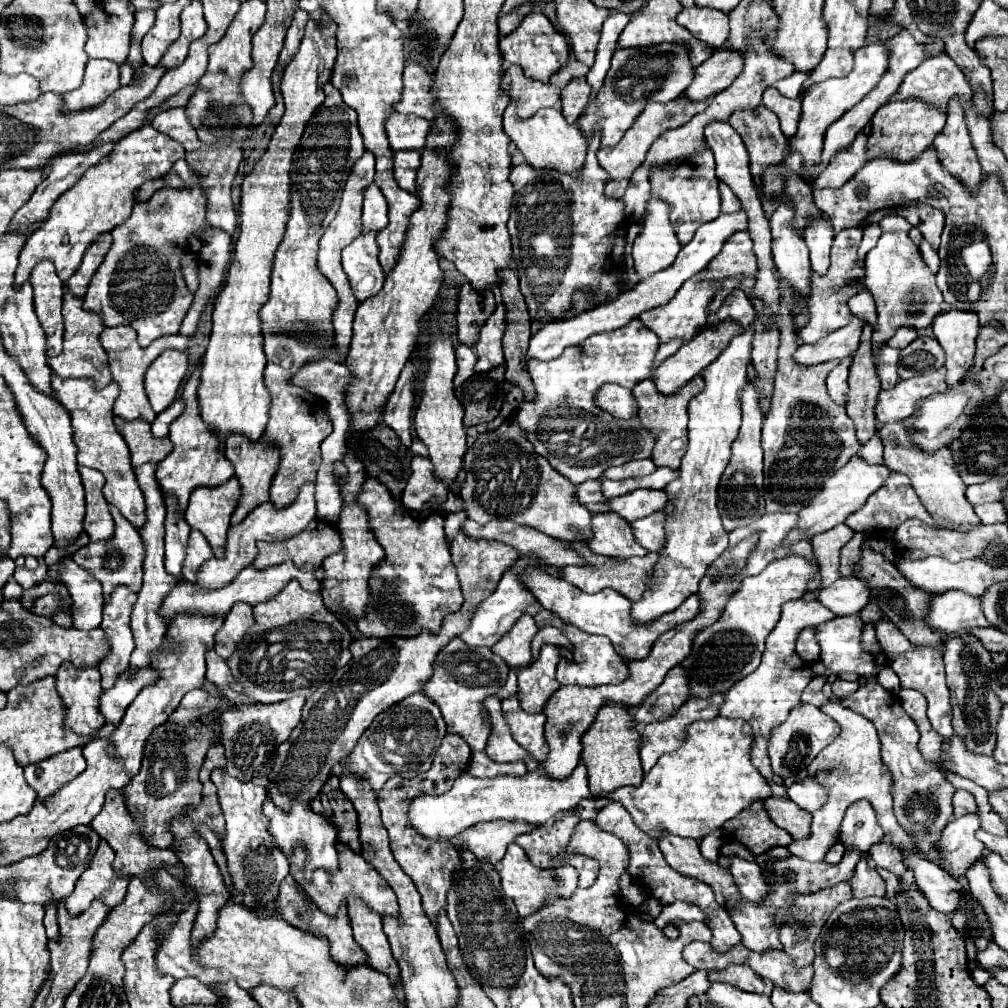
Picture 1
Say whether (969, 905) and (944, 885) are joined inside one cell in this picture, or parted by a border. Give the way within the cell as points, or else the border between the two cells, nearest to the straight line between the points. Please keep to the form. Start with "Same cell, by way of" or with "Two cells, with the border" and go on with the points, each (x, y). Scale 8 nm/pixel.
Two cells, with the border (947, 913), (954, 913), (960, 907), (963, 898), (962, 885), (959, 882), (956, 882), (954, 880), (954, 877)

